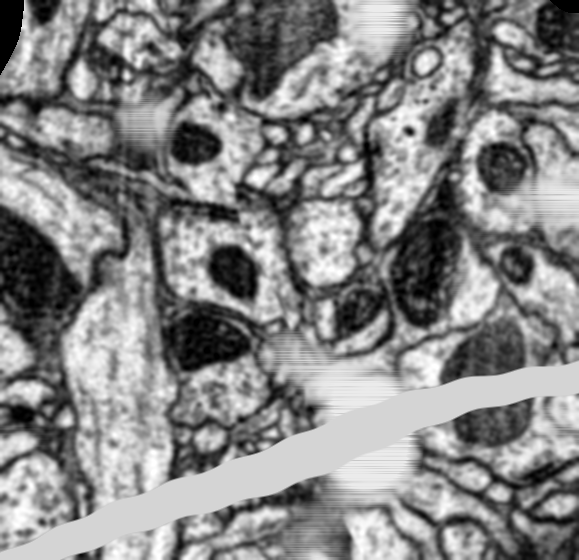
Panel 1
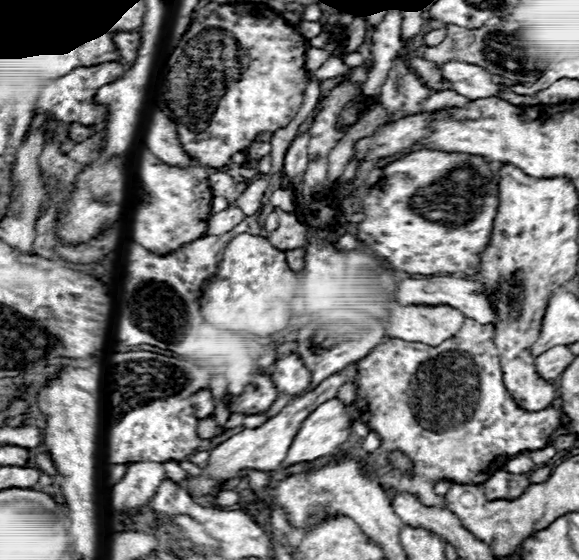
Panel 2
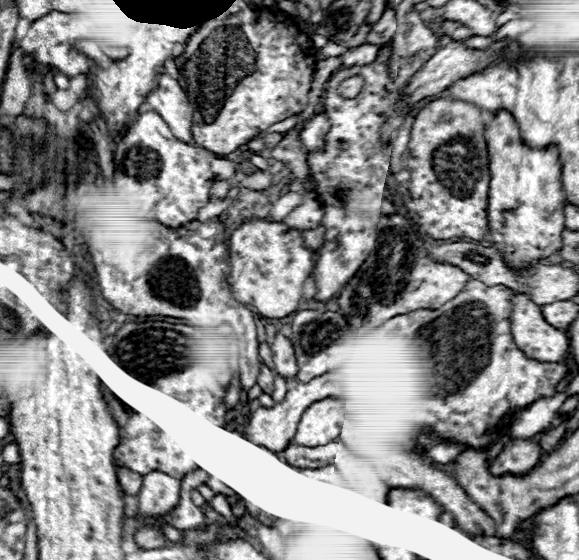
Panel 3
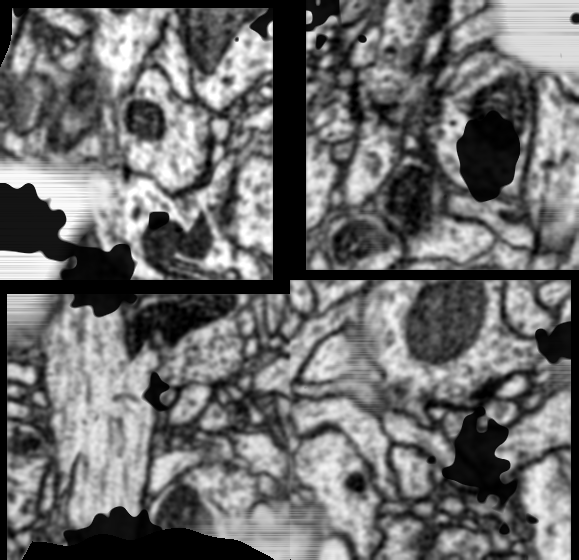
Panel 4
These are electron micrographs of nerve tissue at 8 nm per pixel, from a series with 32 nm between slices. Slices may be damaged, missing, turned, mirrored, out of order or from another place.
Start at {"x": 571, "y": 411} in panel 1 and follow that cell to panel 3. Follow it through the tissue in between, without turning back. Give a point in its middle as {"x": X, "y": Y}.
{"x": 541, "y": 341}

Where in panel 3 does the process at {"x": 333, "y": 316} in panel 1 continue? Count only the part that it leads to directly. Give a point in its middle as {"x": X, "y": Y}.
{"x": 283, "y": 354}

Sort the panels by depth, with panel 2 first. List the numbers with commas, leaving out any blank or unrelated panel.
2, 4, 3, 1

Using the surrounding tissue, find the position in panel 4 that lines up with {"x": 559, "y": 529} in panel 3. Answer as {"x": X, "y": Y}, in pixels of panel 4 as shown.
{"x": 543, "y": 484}

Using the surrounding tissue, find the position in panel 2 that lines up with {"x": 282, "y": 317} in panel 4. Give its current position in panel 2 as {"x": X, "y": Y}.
{"x": 247, "y": 392}

